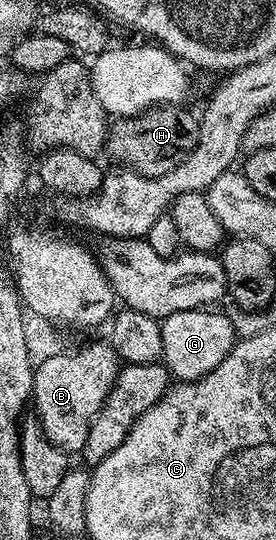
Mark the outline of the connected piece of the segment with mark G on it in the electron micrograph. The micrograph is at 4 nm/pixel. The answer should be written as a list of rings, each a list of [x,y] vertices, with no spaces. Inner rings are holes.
[[[198,309],[171,313],[160,320],[163,333],[163,362],[174,380],[190,383],[201,379],[231,353],[235,342],[234,320],[220,315],[217,309]]]

